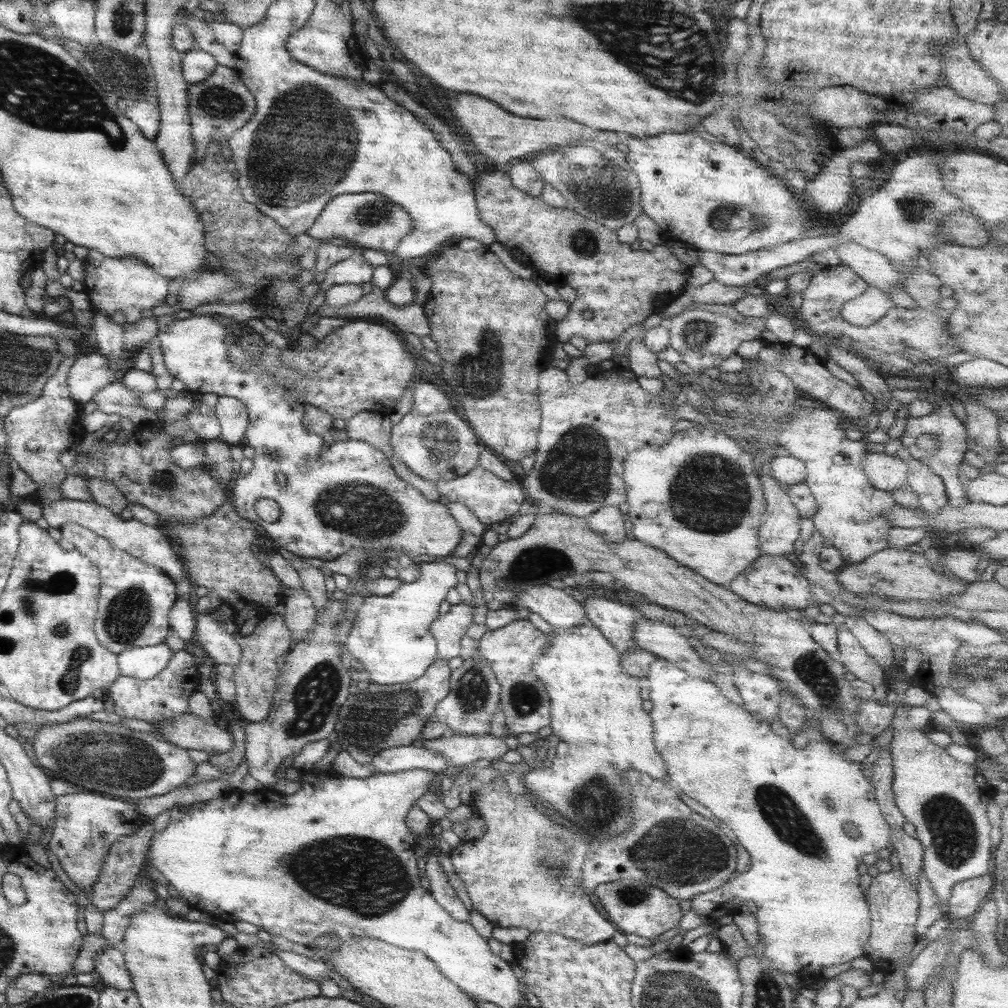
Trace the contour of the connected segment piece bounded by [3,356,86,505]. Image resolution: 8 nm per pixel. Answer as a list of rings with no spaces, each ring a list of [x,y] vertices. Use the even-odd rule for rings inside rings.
[[[74,356],[64,357],[48,377],[41,395],[36,400],[13,408],[3,418],[7,434],[6,452],[36,482],[38,498],[44,505],[63,499],[61,484],[69,471],[60,462],[60,455],[66,449],[76,448],[86,434],[82,426],[82,406],[70,396],[67,383],[69,370],[75,360]]]

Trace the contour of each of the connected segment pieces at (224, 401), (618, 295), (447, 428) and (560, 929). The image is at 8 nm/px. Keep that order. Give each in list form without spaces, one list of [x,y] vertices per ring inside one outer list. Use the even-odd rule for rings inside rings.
[[[220,396],[213,409],[221,426],[219,439],[230,446],[243,445],[249,425],[249,412],[245,404],[231,396]]]
[[[394,81],[386,82],[382,90],[398,106],[426,123],[452,155],[456,169],[470,178],[480,218],[491,226],[495,241],[519,254],[526,266],[543,270],[550,278],[558,278],[558,282],[554,282],[556,287],[566,285],[576,290],[577,297],[570,304],[566,319],[554,326],[559,342],[568,342],[572,336],[582,336],[590,343],[613,341],[626,329],[661,313],[669,302],[688,288],[690,268],[665,245],[654,245],[650,251],[632,250],[630,244],[619,241],[616,231],[599,222],[568,208],[550,206],[540,197],[518,190],[503,170],[490,174],[478,172],[476,162],[467,155],[463,142],[434,111],[414,102],[410,92]]]
[[[454,410],[429,415],[408,412],[392,427],[389,445],[414,474],[430,482],[452,480],[468,474],[477,466],[480,451],[484,448],[472,427]]]
[[[494,783],[483,785],[481,793],[473,796],[470,808],[484,819],[486,833],[480,839],[468,840],[454,846],[450,858],[456,874],[464,882],[472,906],[485,916],[494,927],[527,928],[531,932],[562,934],[584,945],[610,941],[618,929],[604,915],[594,896],[586,892],[582,882],[582,865],[588,854],[588,838],[558,819],[560,824],[548,820],[550,814],[539,810],[526,794],[512,795]]]

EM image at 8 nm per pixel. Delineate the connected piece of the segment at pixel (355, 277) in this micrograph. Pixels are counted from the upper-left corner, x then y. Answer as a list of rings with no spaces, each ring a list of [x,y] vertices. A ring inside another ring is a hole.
[[[360,248],[354,249],[354,251],[350,252],[350,254],[342,252],[339,259],[332,266],[329,266],[328,270],[325,270],[325,278],[323,282],[319,284],[320,289],[316,294],[320,292],[326,292],[331,286],[334,286],[335,284],[362,285],[364,284],[364,282],[371,282],[373,268],[374,267],[372,265],[370,265],[367,261],[365,261],[364,257],[362,256]]]

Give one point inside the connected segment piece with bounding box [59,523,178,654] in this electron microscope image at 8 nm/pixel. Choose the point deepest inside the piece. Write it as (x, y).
(135, 600)

